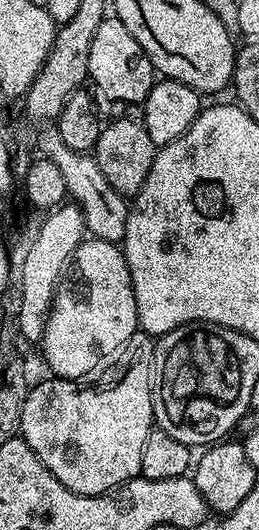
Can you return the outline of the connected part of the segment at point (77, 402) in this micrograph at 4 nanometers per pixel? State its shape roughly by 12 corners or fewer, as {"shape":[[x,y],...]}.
{"shape":[[153,336],[109,387],[47,377],[19,434],[79,495],[140,475]]}

